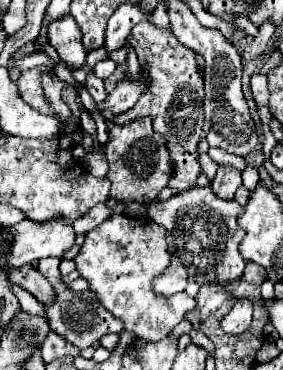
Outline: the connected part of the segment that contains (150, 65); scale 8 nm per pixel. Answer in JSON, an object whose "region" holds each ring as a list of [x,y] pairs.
{"region":[[[149,21],[137,23],[125,45],[135,49],[141,67],[147,71],[147,91],[141,93],[135,107],[117,117],[117,123],[125,125],[139,117],[153,119],[153,129],[163,137],[173,161],[173,175],[167,187],[173,191],[173,195],[183,193],[195,187],[197,177],[201,175],[197,145],[203,139],[203,79],[197,73],[195,53],[185,49],[169,29],[153,29]]]}

